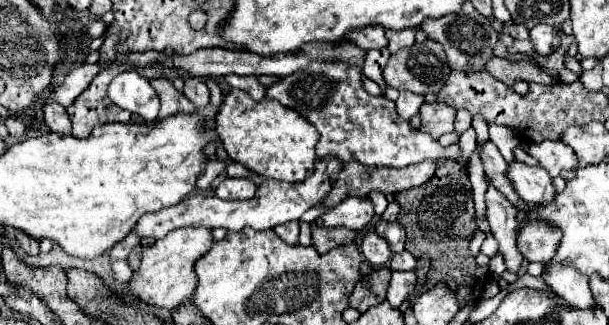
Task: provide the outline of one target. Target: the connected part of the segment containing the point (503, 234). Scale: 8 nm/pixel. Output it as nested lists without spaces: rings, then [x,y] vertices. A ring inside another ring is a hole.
[[[486,176],[486,220],[490,224],[492,236],[500,244],[500,254],[504,256],[506,270],[518,272],[522,268],[524,256],[516,248],[516,234],[518,234],[518,222],[516,222],[516,208],[508,204],[508,198],[492,184],[492,178]]]

